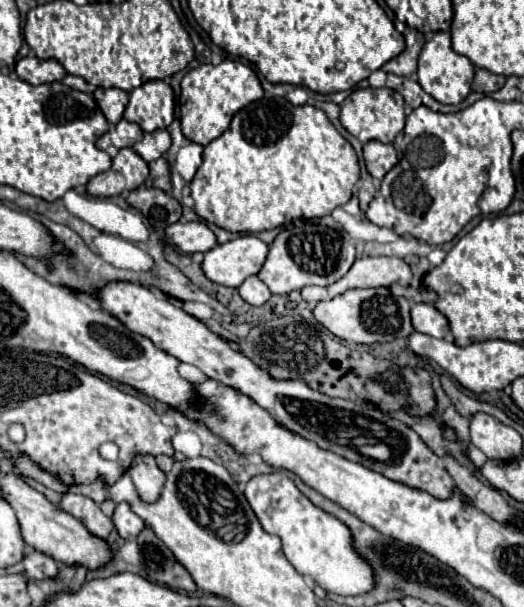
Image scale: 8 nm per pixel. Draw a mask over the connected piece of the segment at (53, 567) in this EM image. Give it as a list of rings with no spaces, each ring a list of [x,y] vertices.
[[[33,550],[31,554],[27,552],[27,556],[21,564],[25,568],[27,578],[31,578],[31,580],[47,580],[47,578],[55,578],[59,574],[59,564],[51,556],[37,552],[37,550]]]

